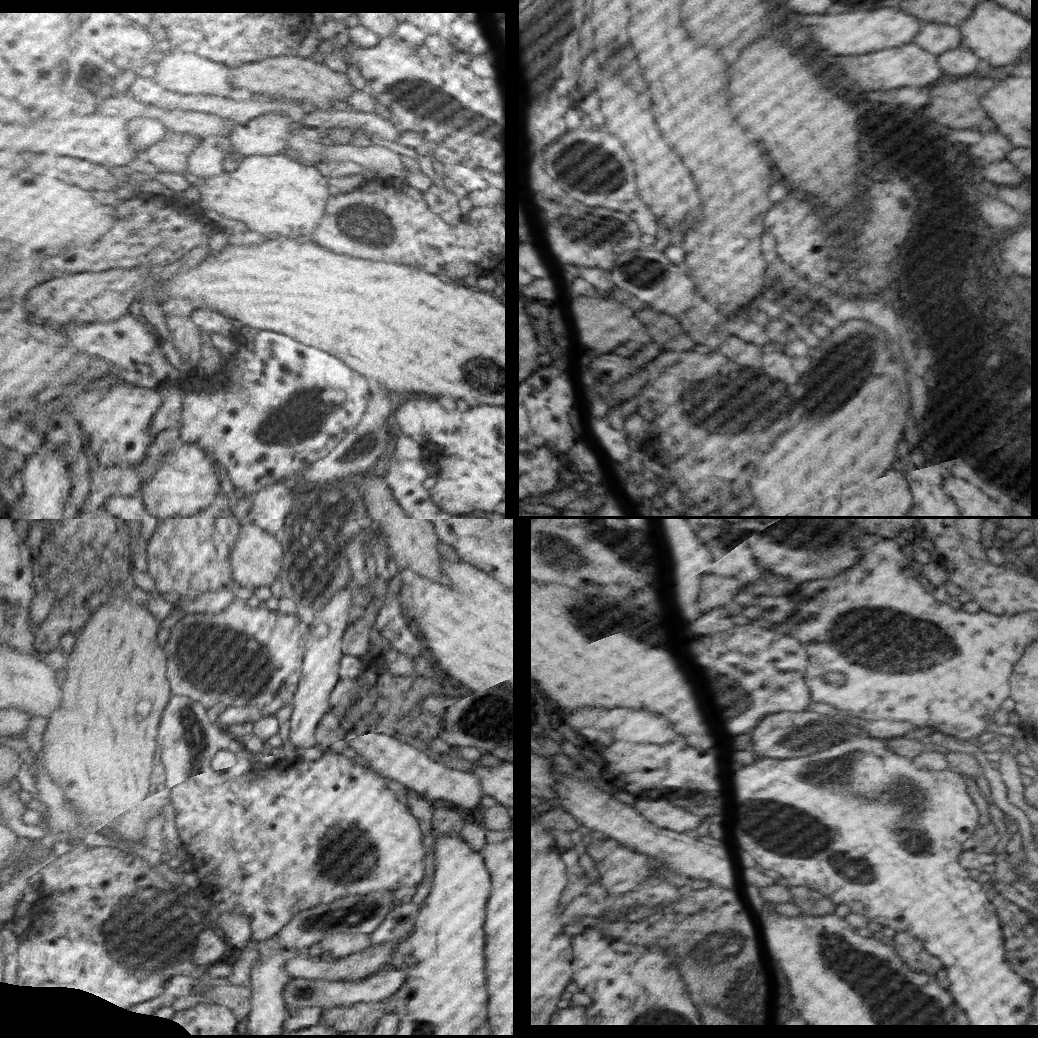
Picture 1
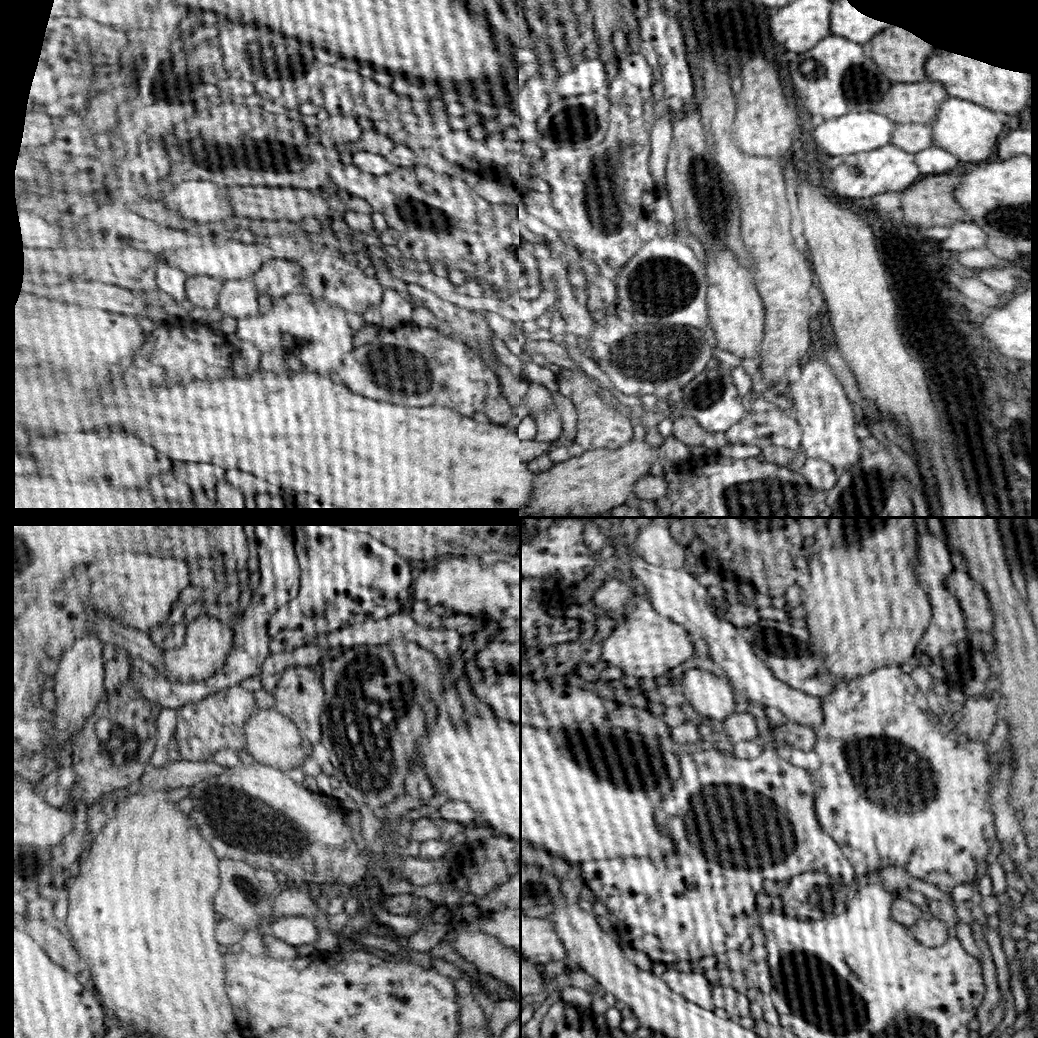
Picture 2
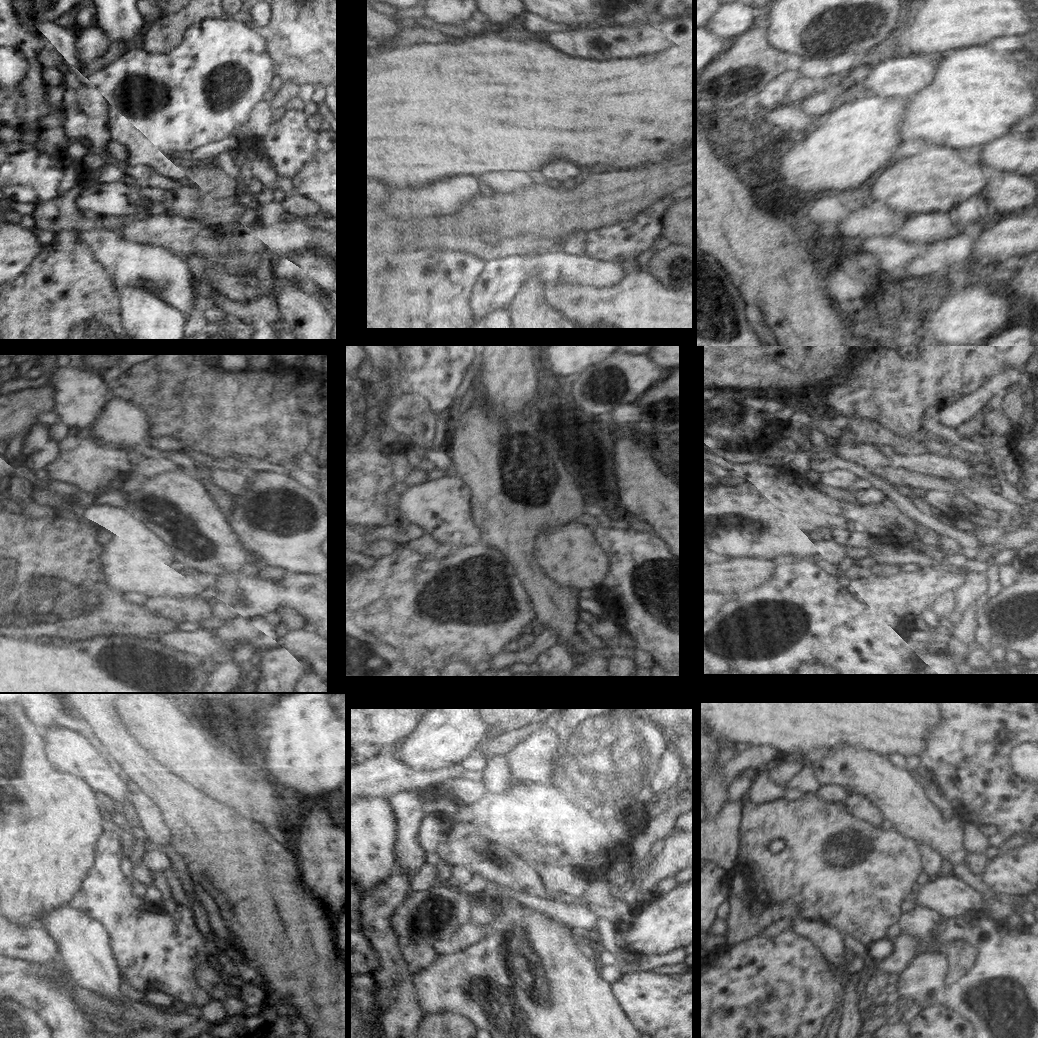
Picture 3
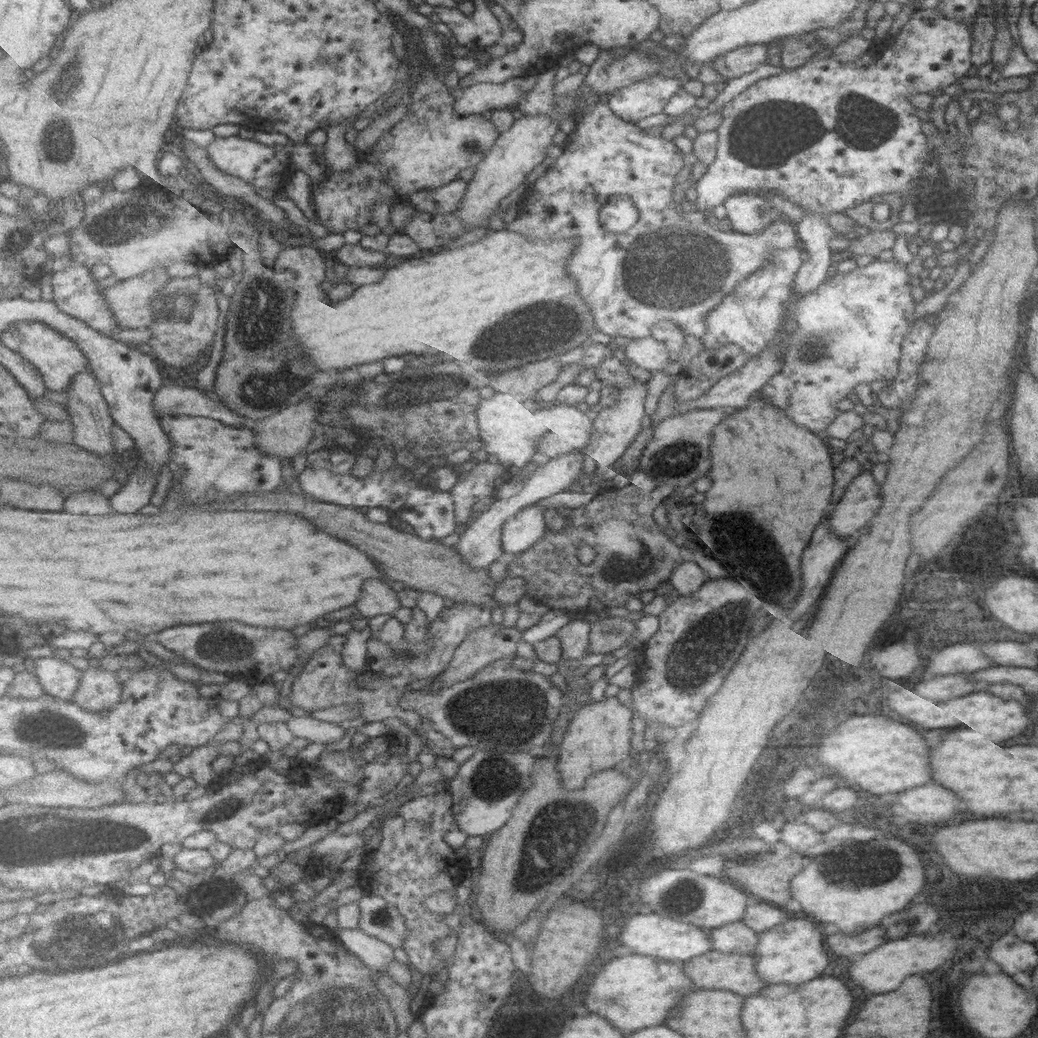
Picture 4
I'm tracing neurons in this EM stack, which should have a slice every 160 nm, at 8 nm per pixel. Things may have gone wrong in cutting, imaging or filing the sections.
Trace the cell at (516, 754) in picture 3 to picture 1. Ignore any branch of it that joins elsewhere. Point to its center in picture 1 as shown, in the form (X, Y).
(250, 555)

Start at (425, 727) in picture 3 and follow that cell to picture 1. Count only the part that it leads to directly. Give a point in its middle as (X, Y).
(188, 479)

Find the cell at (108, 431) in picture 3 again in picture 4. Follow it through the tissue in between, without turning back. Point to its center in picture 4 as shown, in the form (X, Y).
(524, 529)

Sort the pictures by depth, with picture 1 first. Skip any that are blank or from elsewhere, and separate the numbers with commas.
1, 2, 4, 3

